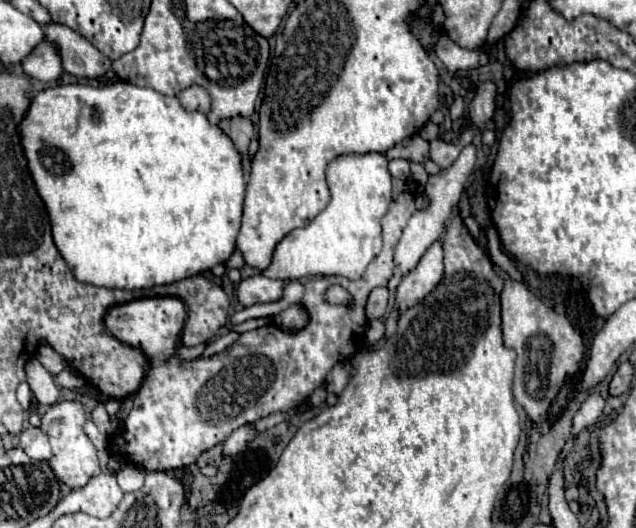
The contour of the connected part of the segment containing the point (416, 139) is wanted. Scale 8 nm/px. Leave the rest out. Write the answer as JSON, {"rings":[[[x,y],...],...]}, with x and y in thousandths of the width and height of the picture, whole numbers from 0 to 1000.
{"rings":[[[654,254],[654,258],[648,258],[648,261],[623,273],[619,280],[613,280],[604,295],[607,295],[610,303],[635,299],[635,303],[645,303],[645,307],[660,307],[660,311],[667,311],[667,307],[673,303],[673,269]]]}

